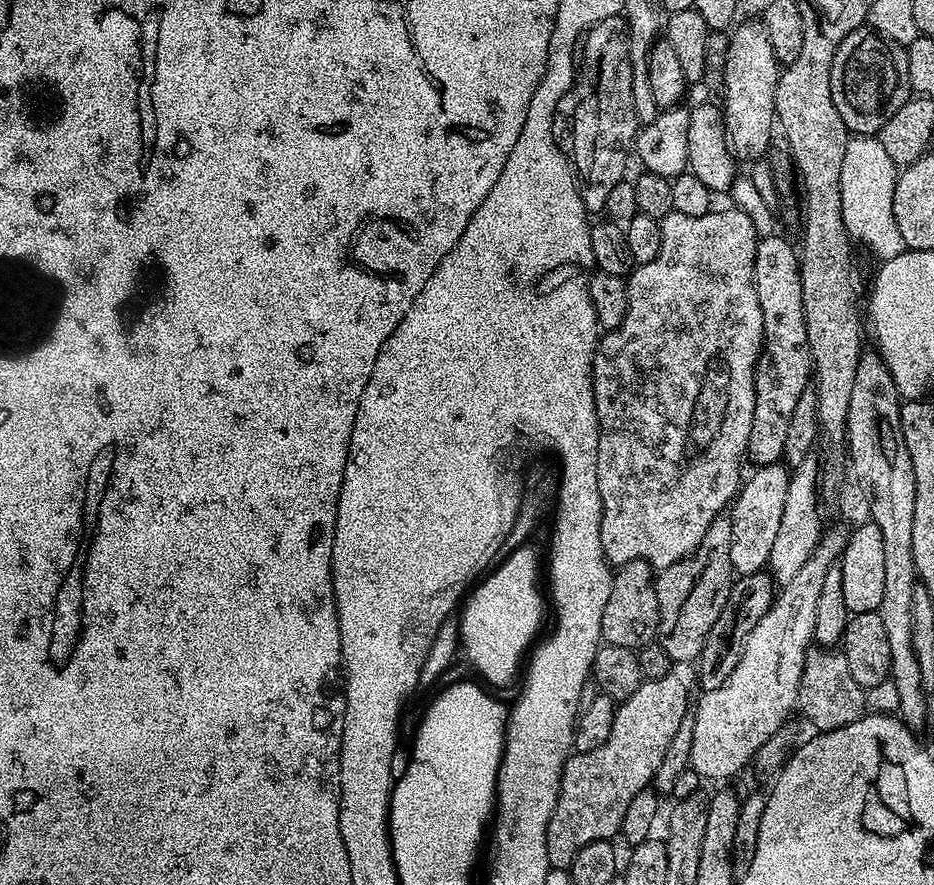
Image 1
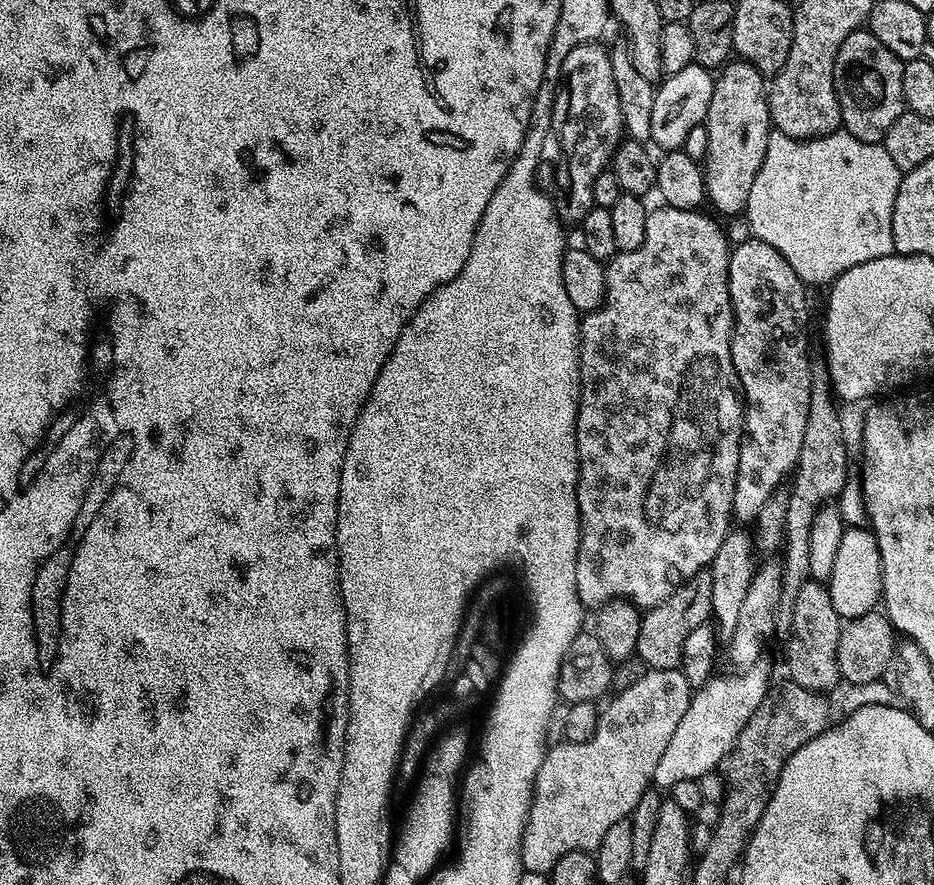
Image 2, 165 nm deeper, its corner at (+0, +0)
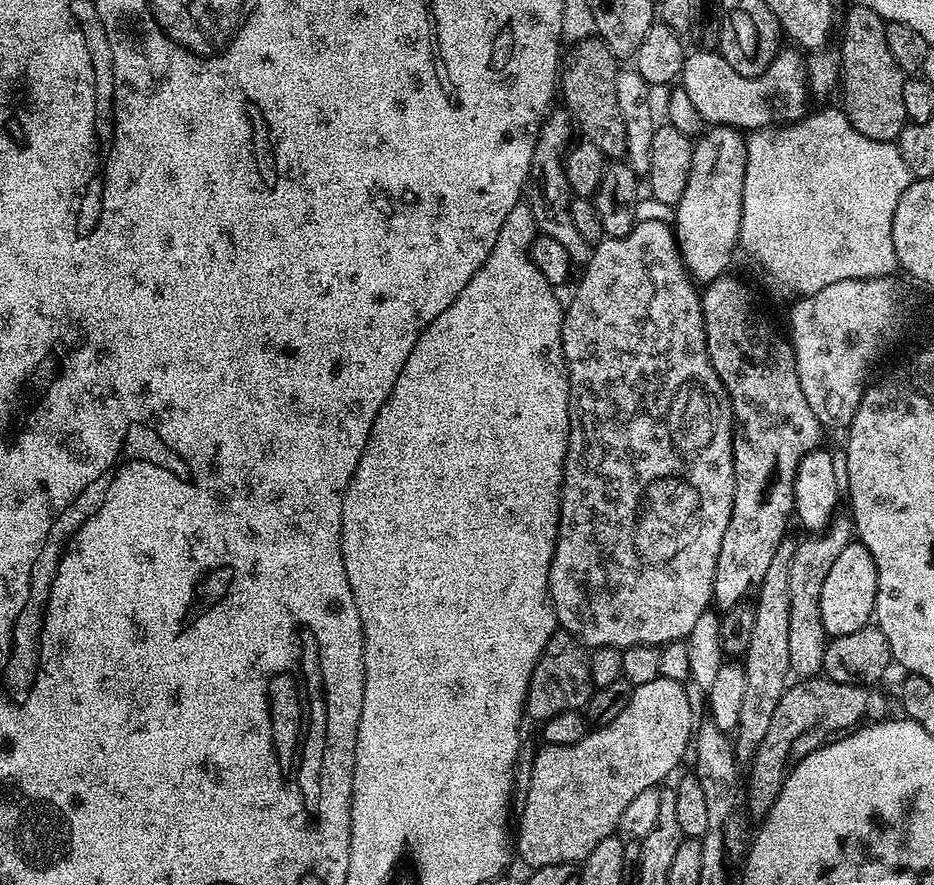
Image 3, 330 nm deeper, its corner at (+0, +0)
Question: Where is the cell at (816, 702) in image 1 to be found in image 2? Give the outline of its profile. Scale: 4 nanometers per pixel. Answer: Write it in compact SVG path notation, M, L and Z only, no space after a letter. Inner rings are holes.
M809 578L802 586L802 590L798 590L798 599L794 601L792 630L787 637L787 640L789 639L788 672L792 675L789 676L791 683L797 684L798 686L806 686L806 690L814 690L821 694L831 693L831 688L834 687L836 683L841 683L842 677L838 670L838 658L836 657L841 623L842 621L838 610L834 610L834 606L830 602L827 583Z

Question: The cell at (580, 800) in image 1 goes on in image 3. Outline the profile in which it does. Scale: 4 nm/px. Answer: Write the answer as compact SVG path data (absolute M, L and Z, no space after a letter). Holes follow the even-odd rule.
M665 676L654 678L654 682L637 684L632 689L626 710L622 710L610 726L592 728L581 740L574 742L574 746L540 746L536 757L530 760L532 777L528 791L522 796L524 809L520 812L520 829L514 832L515 851L528 863L529 869L585 860L602 838L619 829L622 810L626 810L642 790L660 786L679 766L680 759L689 755L694 740L694 723L692 704L684 687L681 681Z

